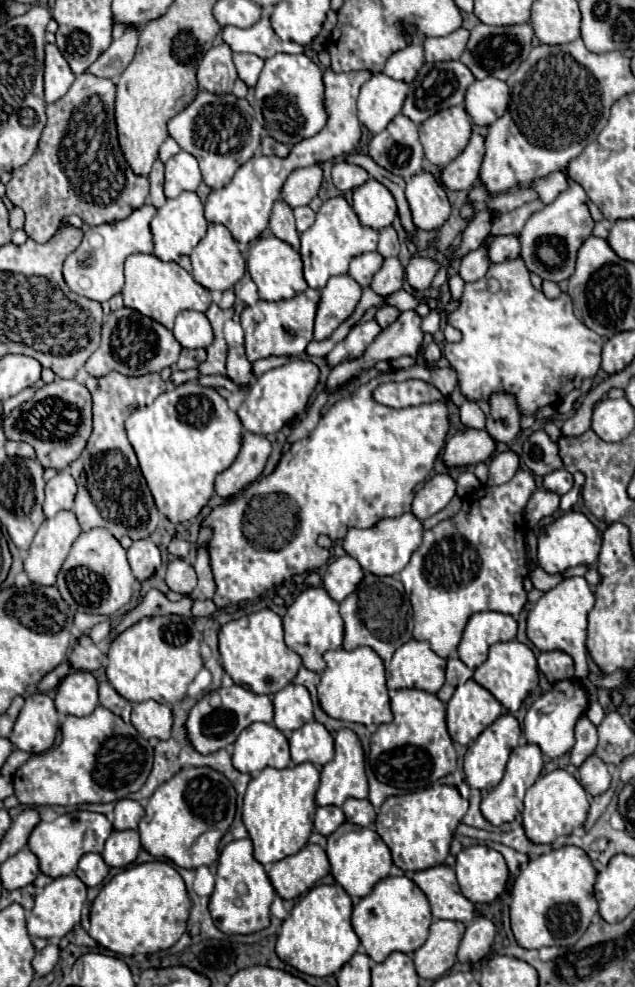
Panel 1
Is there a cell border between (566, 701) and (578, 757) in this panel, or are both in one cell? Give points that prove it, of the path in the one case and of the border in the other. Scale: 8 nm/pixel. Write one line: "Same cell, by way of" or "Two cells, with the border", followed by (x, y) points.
Two cells, with the border (569, 754), (570, 749), (572, 749), (575, 743), (574, 727), (576, 721), (584, 714)

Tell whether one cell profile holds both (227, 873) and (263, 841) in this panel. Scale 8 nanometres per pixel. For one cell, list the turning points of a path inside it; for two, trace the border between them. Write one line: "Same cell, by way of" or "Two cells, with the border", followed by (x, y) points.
Two cells, with the border (249, 838), (252, 840), (254, 859), (256, 859), (258, 863), (261, 863), (263, 866), (267, 868)

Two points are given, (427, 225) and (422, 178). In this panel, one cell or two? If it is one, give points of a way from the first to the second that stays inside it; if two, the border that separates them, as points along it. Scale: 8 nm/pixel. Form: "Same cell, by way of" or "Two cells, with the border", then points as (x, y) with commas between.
Same cell, by way of (430, 196)

